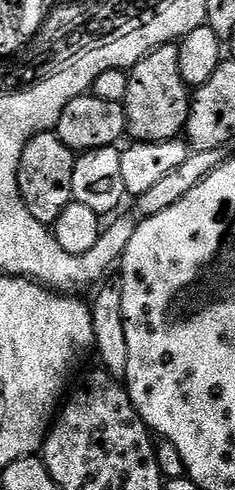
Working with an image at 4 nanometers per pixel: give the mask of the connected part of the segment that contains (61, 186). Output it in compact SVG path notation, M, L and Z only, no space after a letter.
M55 131L43 132L30 142L26 142L26 150L22 150L22 158L18 166L18 190L22 194L22 202L26 202L26 210L38 218L38 222L52 226L66 206L73 203L72 187L74 186L74 166L77 153L71 152L56 137Z

